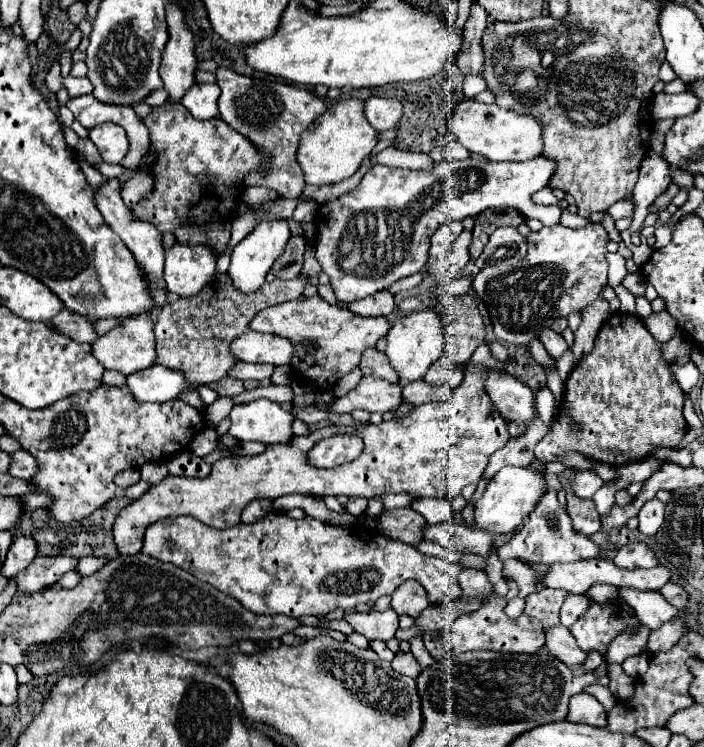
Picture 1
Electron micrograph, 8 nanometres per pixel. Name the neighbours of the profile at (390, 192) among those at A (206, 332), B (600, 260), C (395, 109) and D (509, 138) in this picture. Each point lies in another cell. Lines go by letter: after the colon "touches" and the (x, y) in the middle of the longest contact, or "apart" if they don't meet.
A: touches (317, 258)
B: touches (550, 225)
C: apart
D: touches (512, 160)

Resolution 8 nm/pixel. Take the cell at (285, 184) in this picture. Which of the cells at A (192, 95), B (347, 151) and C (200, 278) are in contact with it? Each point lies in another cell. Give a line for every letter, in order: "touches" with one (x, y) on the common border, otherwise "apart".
A: touches (218, 97)
B: touches (299, 144)
C: apart

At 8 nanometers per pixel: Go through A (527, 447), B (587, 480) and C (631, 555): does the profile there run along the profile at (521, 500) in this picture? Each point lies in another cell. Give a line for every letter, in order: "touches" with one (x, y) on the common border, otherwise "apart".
A: touches (511, 465)
B: apart
C: apart

